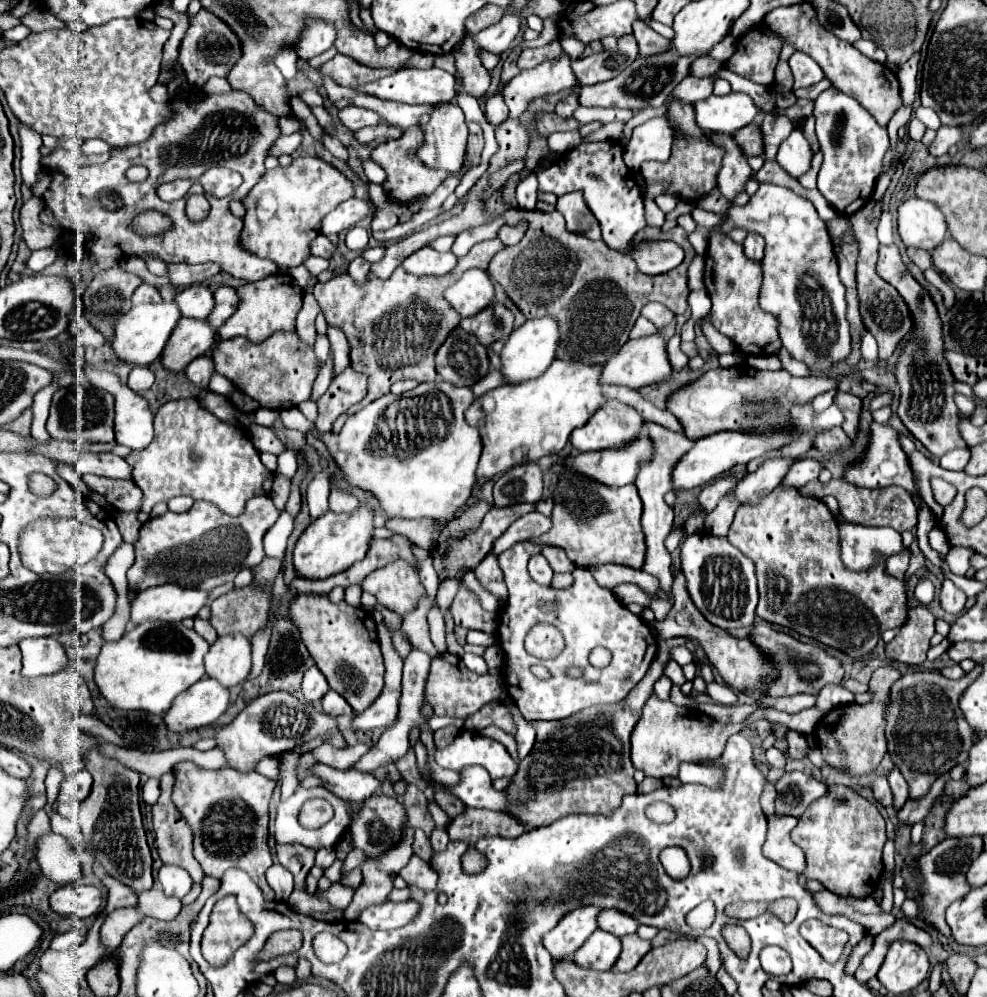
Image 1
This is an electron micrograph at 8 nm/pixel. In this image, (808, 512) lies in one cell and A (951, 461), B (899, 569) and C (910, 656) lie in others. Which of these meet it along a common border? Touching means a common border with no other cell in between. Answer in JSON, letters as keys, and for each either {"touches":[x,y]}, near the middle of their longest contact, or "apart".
{"A":"apart","B":{"touches":[889,573]},"C":{"touches":[907,615]}}

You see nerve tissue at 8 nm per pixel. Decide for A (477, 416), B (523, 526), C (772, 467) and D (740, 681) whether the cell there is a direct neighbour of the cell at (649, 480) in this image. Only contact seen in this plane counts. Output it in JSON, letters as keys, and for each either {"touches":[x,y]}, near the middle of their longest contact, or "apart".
{"A":{"touches":[664,426]},"B":"apart","C":"apart","D":{"touches":[672,580]}}

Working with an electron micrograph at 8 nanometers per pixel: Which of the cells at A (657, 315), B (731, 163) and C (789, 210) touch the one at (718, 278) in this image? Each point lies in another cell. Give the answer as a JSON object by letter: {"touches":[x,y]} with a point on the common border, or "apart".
{"A":"apart","B":"apart","C":{"touches":[766,310]}}

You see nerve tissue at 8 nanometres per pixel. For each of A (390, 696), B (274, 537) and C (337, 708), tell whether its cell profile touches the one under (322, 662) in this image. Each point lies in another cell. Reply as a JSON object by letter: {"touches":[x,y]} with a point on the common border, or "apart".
{"A":{"touches":[384,672]},"B":"apart","C":{"touches":[343,698]}}

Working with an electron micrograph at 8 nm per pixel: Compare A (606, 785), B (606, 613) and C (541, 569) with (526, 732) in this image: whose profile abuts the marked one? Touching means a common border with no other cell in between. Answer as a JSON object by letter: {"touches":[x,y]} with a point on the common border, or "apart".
{"A":{"touches":[534,741]},"B":{"touches":[519,711]},"C":"apart"}

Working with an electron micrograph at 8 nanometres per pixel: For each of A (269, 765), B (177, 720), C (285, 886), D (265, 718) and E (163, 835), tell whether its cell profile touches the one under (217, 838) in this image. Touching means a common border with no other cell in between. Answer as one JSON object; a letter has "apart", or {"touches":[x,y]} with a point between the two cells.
{"A":{"touches":[264,776]},"B":"apart","C":{"touches":[269,883]},"D":{"touches":[239,771]},"E":{"touches":[188,825]}}

